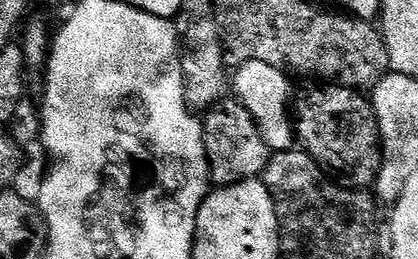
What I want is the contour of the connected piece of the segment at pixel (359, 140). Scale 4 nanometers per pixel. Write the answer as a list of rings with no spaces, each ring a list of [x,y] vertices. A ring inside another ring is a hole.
[[[316,85],[313,91],[308,91],[300,100],[294,103],[294,135],[299,146],[308,152],[313,161],[320,164],[329,176],[335,177],[343,186],[352,189],[357,185],[368,185],[376,178],[382,155],[378,150],[378,132],[376,130],[376,115],[372,104],[364,99],[359,90],[335,85]]]

